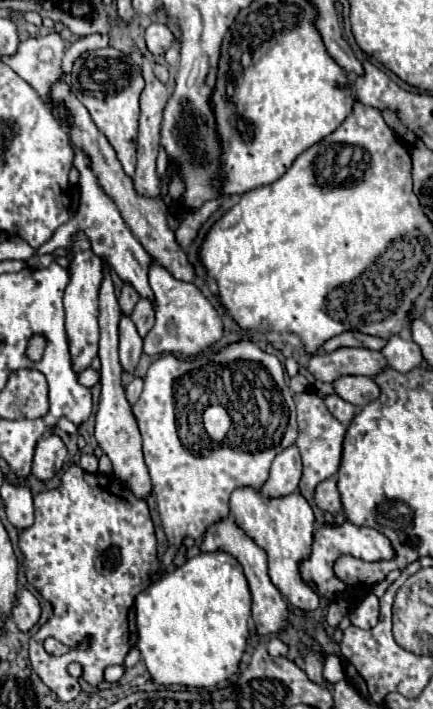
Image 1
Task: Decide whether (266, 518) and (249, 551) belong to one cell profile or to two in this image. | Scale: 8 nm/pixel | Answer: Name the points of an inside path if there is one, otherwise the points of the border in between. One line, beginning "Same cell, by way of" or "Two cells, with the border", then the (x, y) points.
Two cells, with the border (229, 516), (233, 517), (235, 524), (257, 546), (265, 550), (268, 558), (269, 578), (277, 587), (277, 590), (286, 598), (292, 609)

